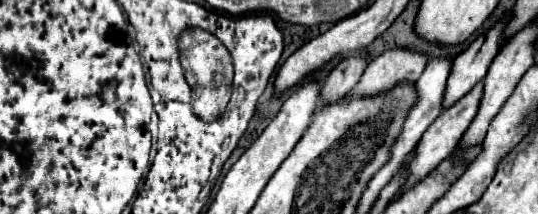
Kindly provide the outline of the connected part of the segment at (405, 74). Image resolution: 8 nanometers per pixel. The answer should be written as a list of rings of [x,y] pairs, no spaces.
[[[395,47],[375,57],[365,69],[361,81],[351,95],[373,95],[381,93],[401,81],[417,81],[427,65],[429,57],[421,51]]]

